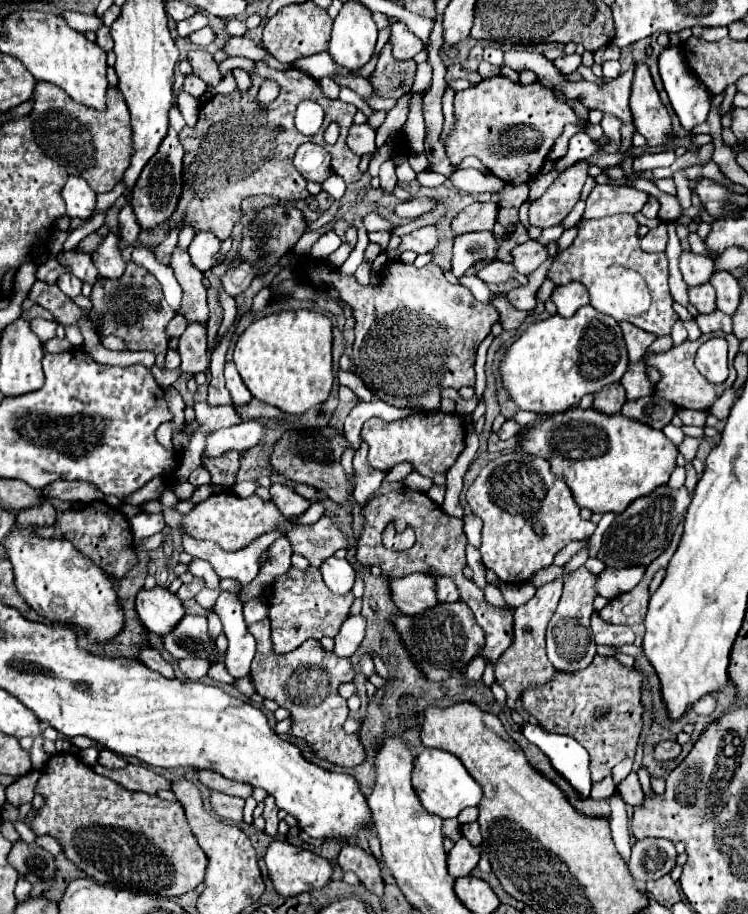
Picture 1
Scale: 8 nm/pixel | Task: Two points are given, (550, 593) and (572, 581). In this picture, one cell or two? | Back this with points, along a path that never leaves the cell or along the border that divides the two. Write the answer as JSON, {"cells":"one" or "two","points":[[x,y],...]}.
{"cells":"two","points":[[538,588],[556,579],[563,579],[563,593],[546,631],[547,656],[553,663],[553,666],[555,666],[556,671]]}

